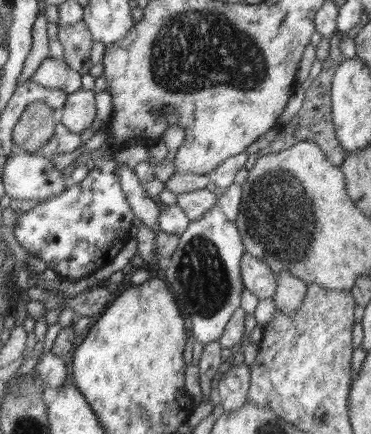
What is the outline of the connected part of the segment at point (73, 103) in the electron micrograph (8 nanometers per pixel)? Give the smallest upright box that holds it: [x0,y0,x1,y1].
[60,88,95,135]

